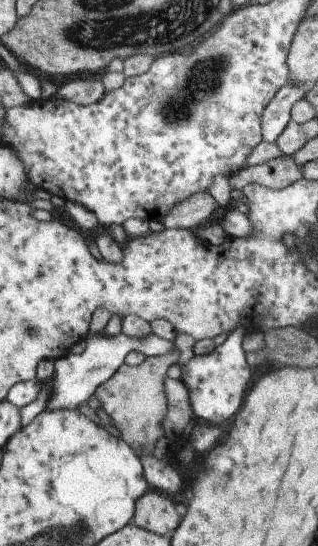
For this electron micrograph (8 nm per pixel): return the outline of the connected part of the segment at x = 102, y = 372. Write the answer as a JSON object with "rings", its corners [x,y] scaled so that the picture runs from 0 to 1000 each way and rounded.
{"rings":[[[481,610],[462,619],[425,621],[403,614],[381,612],[346,619],[330,612],[305,612],[270,621],[267,641],[252,648],[211,648],[201,656],[176,659],[173,690],[164,694],[164,714],[148,755],[176,755],[198,751],[242,751],[252,742],[267,740],[274,731],[296,723],[305,711],[343,698],[362,687],[362,681],[393,665],[393,654],[412,643],[440,643],[459,654],[516,652],[535,648],[550,637],[550,628],[525,621],[494,617]]]}

